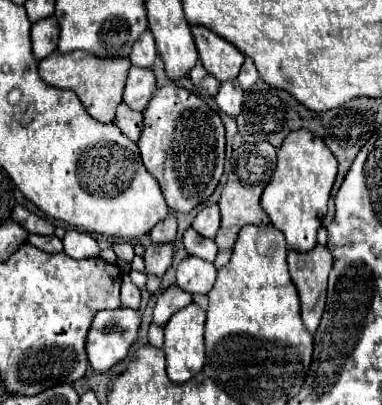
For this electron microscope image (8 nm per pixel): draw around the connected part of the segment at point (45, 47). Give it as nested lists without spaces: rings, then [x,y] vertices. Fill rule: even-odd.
[[[48,17],[48,19],[38,21],[38,23],[32,25],[32,31],[30,31],[32,53],[34,53],[34,57],[38,61],[44,59],[44,57],[48,57],[56,49],[58,35],[60,35],[60,29],[58,29],[54,17]]]

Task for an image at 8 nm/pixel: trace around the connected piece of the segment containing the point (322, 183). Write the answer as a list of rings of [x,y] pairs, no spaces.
[[[300,129],[300,131],[292,131],[284,139],[282,147],[278,149],[278,167],[276,167],[270,183],[266,185],[266,189],[262,193],[262,209],[268,213],[272,225],[284,233],[290,249],[306,253],[306,251],[316,247],[316,231],[320,229],[322,219],[326,217],[326,205],[330,199],[330,191],[334,185],[336,173],[338,173],[336,157],[332,157],[332,151],[324,145],[324,141],[320,137],[312,135],[310,131]]]

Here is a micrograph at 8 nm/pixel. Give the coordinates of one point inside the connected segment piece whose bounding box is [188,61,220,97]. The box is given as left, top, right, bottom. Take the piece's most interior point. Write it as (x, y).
(207, 86)

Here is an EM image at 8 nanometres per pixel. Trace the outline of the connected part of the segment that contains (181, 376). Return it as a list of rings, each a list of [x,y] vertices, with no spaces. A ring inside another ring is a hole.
[[[196,303],[186,305],[184,309],[176,311],[164,327],[164,353],[166,353],[166,373],[170,381],[184,383],[192,379],[204,367],[204,321],[206,311],[200,309]]]

